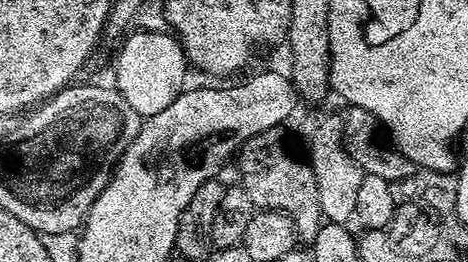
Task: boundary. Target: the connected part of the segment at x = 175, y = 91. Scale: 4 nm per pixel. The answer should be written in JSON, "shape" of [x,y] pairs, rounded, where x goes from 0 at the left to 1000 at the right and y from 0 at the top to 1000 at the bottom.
{"shape":[[[306,111],[291,118],[267,137],[271,149],[244,240],[244,332],[295,439],[314,454],[355,416],[389,355],[397,324],[397,271],[406,252],[397,198],[370,130]]]}

